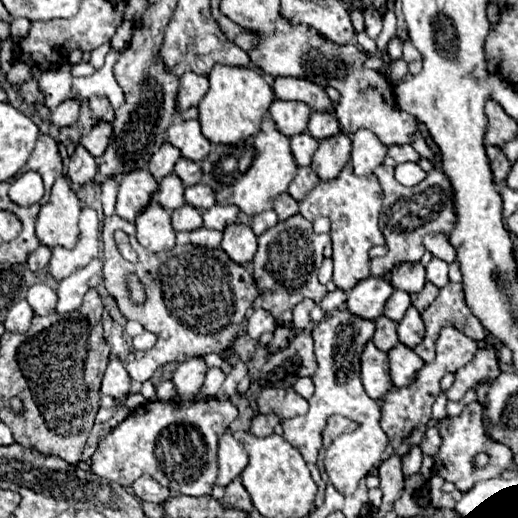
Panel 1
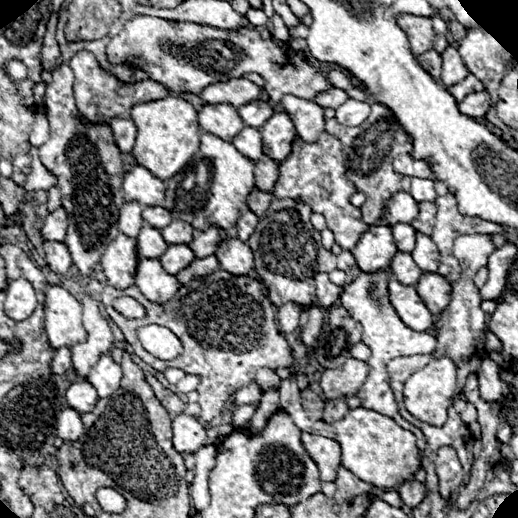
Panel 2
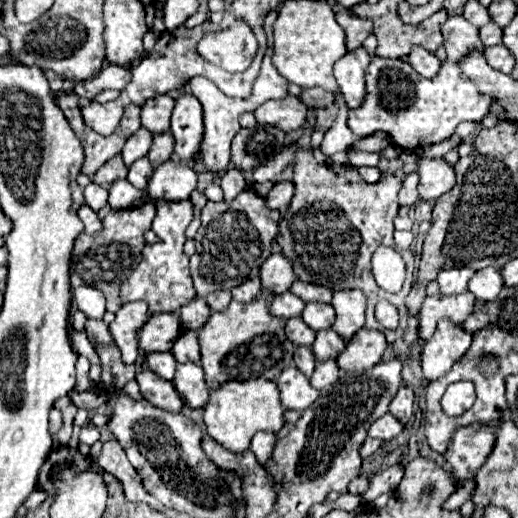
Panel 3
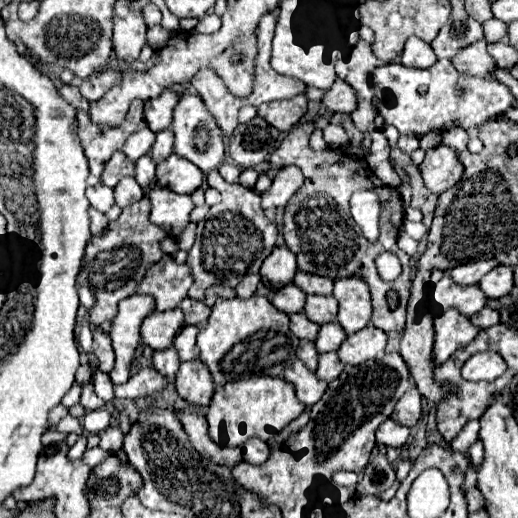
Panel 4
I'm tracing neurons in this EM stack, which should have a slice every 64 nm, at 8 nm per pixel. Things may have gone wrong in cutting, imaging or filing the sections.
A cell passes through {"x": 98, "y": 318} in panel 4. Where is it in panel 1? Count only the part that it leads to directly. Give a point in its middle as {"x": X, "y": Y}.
{"x": 406, "y": 214}

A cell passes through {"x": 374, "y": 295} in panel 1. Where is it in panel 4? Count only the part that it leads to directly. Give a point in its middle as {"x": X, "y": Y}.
{"x": 183, "y": 177}

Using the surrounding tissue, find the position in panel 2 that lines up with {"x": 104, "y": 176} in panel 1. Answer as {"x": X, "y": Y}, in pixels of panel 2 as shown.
{"x": 83, "y": 256}

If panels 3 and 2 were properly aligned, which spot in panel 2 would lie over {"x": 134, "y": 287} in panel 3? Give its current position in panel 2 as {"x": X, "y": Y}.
{"x": 329, "y": 152}

